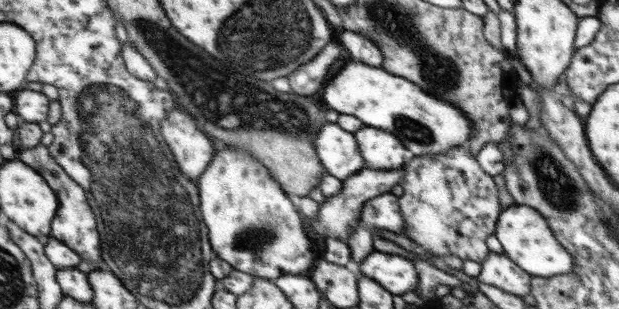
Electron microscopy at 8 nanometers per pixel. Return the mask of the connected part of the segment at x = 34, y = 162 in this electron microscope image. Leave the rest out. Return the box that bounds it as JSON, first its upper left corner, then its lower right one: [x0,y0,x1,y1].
[20,144,105,261]

